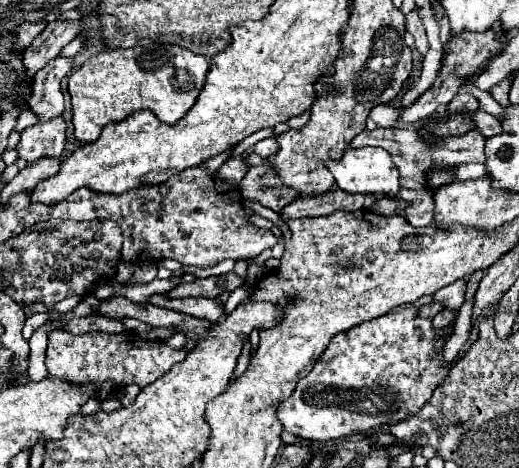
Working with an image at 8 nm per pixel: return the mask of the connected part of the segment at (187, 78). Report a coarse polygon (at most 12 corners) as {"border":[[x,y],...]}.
{"border":[[179,45],[103,51],[69,77],[73,133],[151,109],[177,123],[209,63]]}

